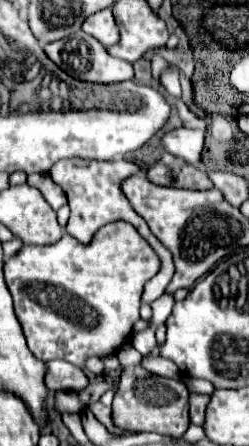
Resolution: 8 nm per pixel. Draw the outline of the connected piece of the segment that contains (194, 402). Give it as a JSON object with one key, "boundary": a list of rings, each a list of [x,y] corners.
{"boundary":[[[191,394],[189,404],[191,404],[191,422],[193,424],[203,424],[205,420],[205,408],[207,408],[209,396],[201,396],[201,394]]]}

